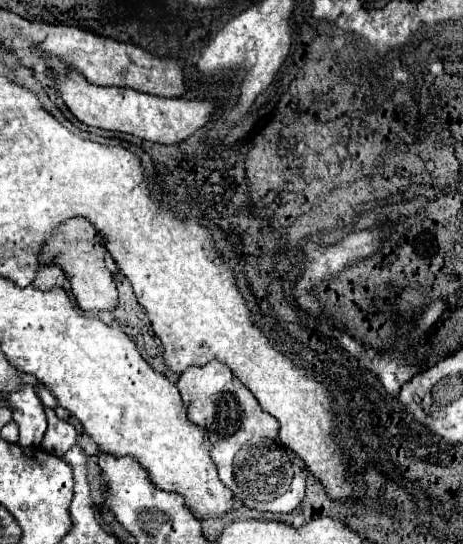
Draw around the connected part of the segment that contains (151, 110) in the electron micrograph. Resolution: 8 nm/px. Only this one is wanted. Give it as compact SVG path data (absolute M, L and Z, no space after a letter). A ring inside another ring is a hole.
M49 57L47 63L55 75L57 91L61 99L65 101L65 105L69 107L69 111L79 121L85 121L85 125L91 125L91 127L129 133L141 139L153 139L163 145L177 145L189 139L203 125L207 125L213 111L217 109L217 105L211 101L161 99L161 97L151 97L147 93L139 93L135 89L127 89L127 87L99 87L89 83L79 71L73 71L73 67L65 65L61 59Z

